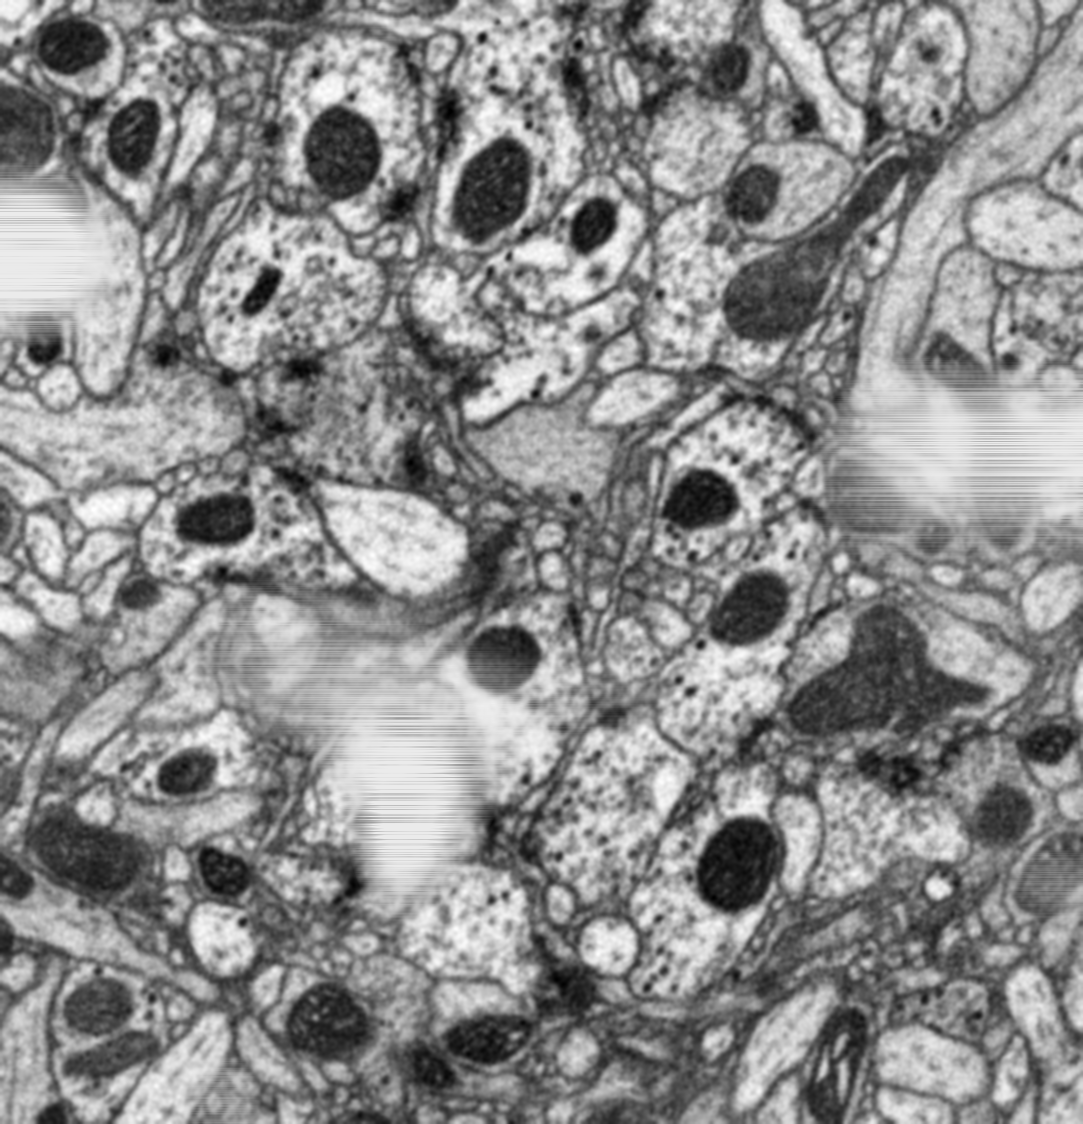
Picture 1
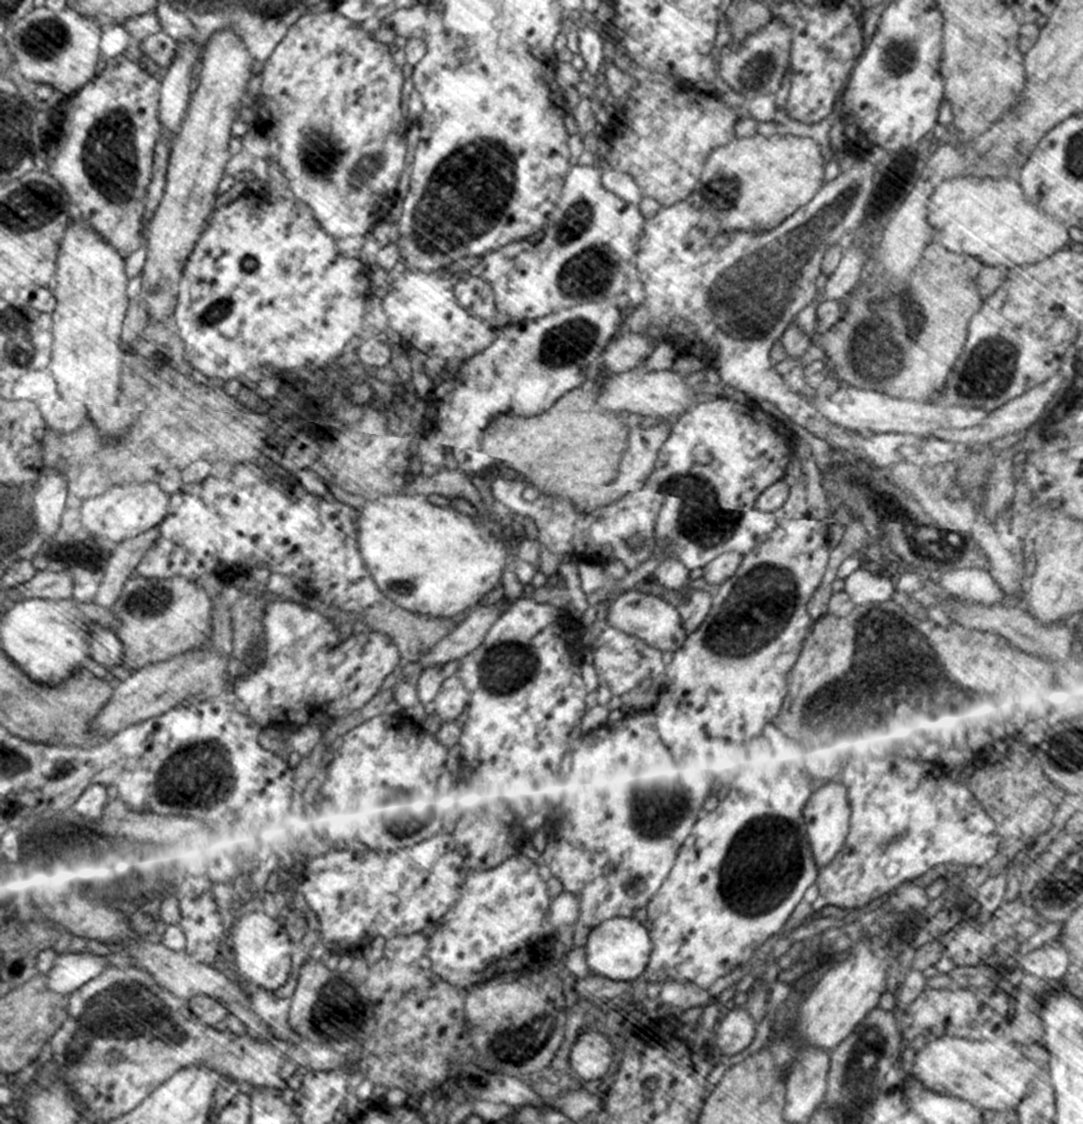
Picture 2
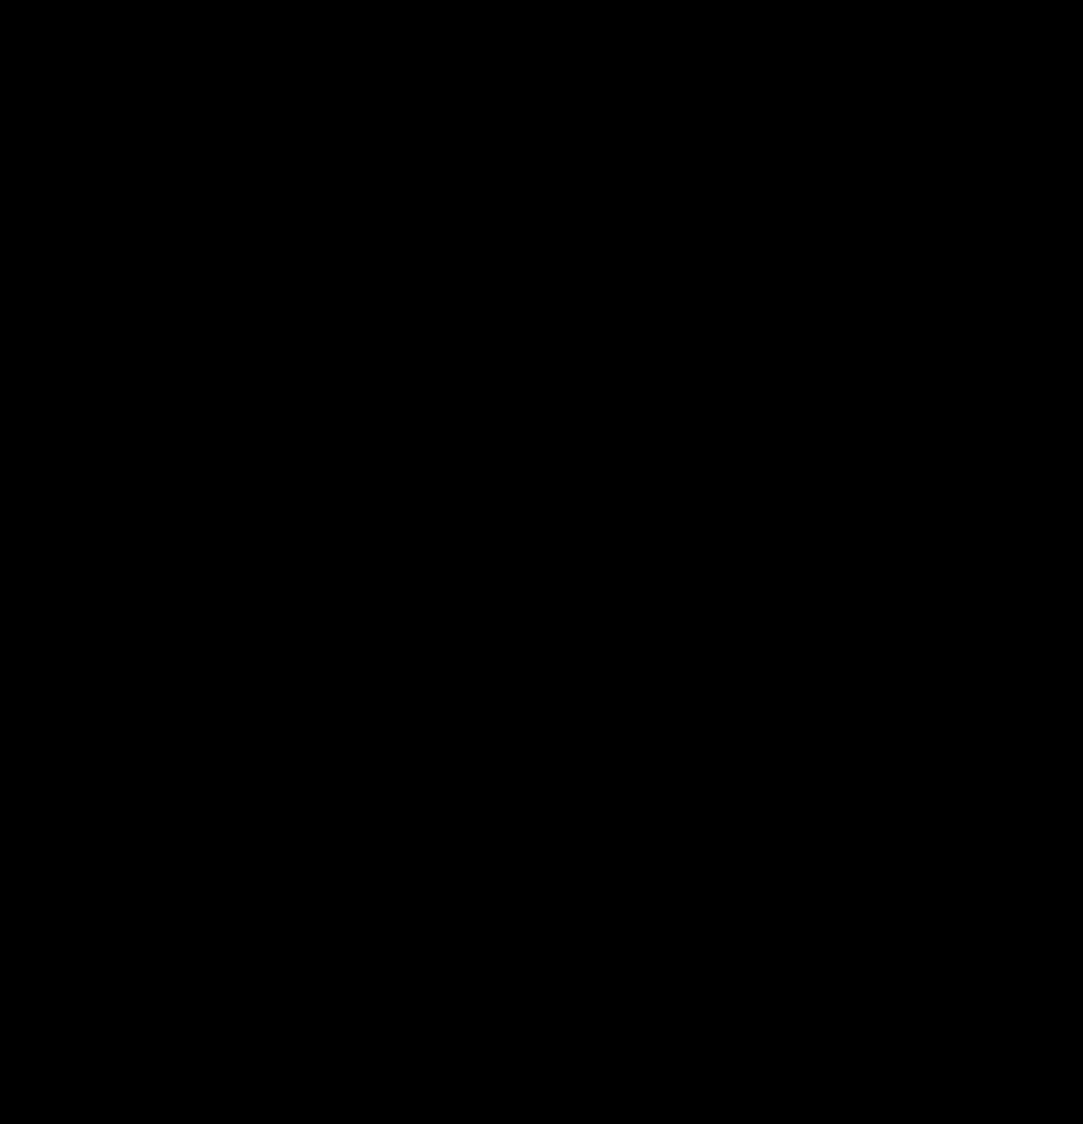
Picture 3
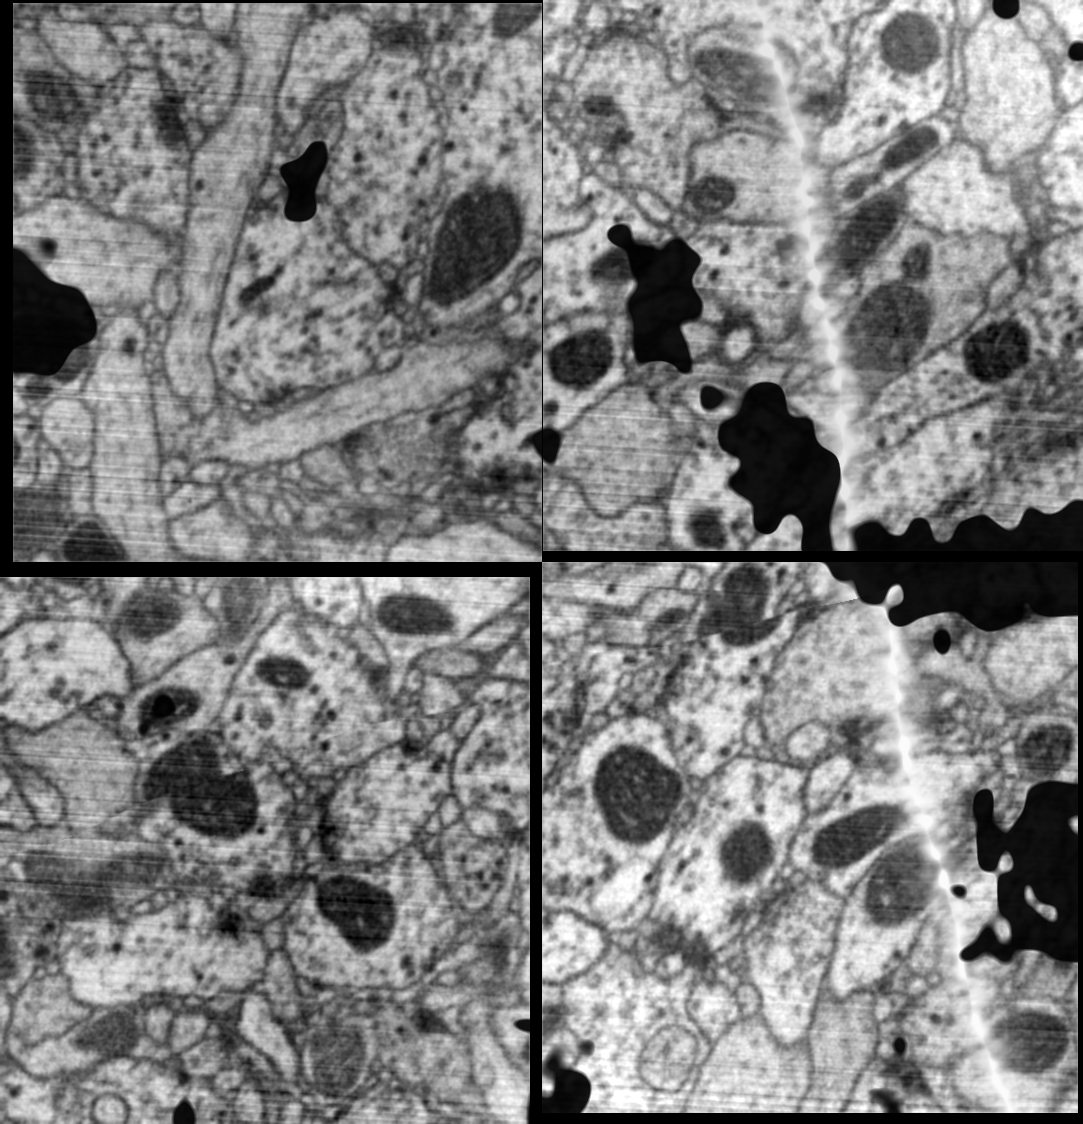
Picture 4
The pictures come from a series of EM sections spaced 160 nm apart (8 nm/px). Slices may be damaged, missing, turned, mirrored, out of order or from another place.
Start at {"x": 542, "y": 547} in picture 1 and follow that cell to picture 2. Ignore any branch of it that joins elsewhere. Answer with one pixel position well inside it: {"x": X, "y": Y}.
{"x": 602, "y": 536}

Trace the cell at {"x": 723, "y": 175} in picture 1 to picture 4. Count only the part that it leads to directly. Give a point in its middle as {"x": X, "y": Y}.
{"x": 662, "y": 121}

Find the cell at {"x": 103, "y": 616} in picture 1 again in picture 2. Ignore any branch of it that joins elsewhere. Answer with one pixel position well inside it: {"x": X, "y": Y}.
{"x": 126, "y": 556}

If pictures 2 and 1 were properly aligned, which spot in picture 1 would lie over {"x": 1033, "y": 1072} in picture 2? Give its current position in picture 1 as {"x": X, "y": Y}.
{"x": 1010, "y": 1072}

